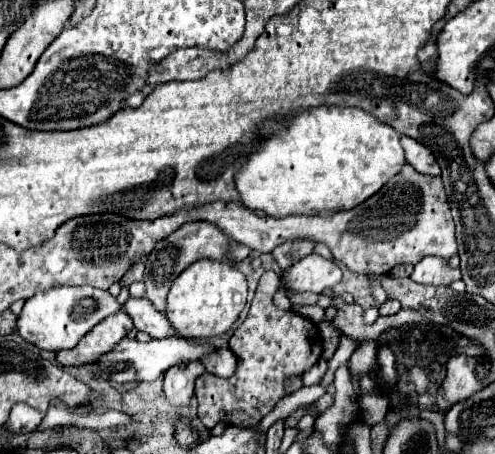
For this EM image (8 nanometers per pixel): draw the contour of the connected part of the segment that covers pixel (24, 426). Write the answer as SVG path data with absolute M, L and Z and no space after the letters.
M19 403L19 405L13 407L7 425L15 433L29 433L29 431L35 431L43 423L43 417L45 415L39 415L39 411L35 411L33 407Z

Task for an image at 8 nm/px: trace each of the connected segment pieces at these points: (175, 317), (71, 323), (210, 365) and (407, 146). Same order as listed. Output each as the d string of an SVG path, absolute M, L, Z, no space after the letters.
M199 259L191 267L187 267L187 271L183 271L171 285L165 315L179 337L211 339L231 329L231 325L237 321L239 313L245 307L245 299L247 299L247 281L241 271L237 271L227 261Z
M55 287L51 291L43 291L25 301L25 307L17 319L17 333L31 345L43 351L61 351L71 349L79 343L79 339L89 333L97 323L105 317L117 313L121 305L117 299L103 289L97 287Z
M217 349L215 355L207 355L207 359L201 359L201 363L217 377L231 377L235 373L237 357L229 349Z
M403 135L401 137L401 145L405 149L405 157L407 157L407 163L415 167L415 171L423 173L423 175L441 175L441 169L435 161L435 157L431 155L431 151L421 145L419 141Z

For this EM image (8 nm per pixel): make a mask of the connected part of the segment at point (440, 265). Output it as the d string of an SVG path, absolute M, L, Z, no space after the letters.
M425 257L415 265L415 271L411 275L413 281L423 285L451 285L461 278L460 268L449 267L447 259L443 257Z

